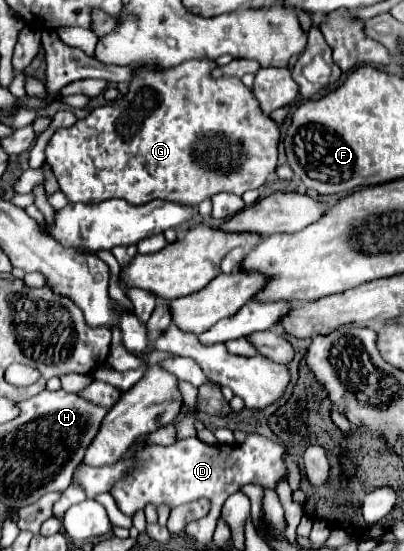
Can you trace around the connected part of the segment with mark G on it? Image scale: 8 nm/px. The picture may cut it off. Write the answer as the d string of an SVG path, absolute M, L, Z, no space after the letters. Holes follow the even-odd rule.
M190 59L168 69L156 65L136 67L136 75L122 99L94 109L88 117L68 129L58 129L46 145L46 161L68 201L100 203L110 197L120 197L132 205L162 199L198 207L204 199L220 191L242 195L250 189L262 187L268 175L276 171L280 129L270 115L260 109L250 87L238 77L224 75L214 79L214 67L216 63L212 59ZM128 131L130 137L124 139L124 133Z

